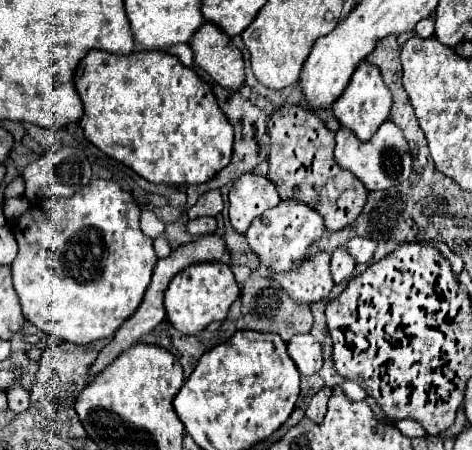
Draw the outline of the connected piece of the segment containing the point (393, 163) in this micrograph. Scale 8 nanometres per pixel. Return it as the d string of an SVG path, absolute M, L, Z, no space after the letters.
M384 121L370 141L360 141L352 135L346 127L340 127L336 133L336 149L334 149L336 163L356 175L368 191L388 189L408 179L412 171L412 157L408 155L408 143L400 131L400 127L392 121Z

